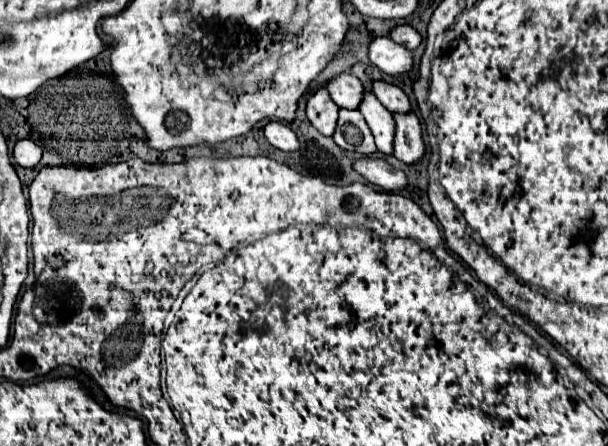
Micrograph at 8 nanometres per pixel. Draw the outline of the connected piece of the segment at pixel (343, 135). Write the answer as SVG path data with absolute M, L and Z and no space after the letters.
M339 111L337 131L333 139L345 151L357 151L361 155L373 155L377 151L373 135L359 111Z

